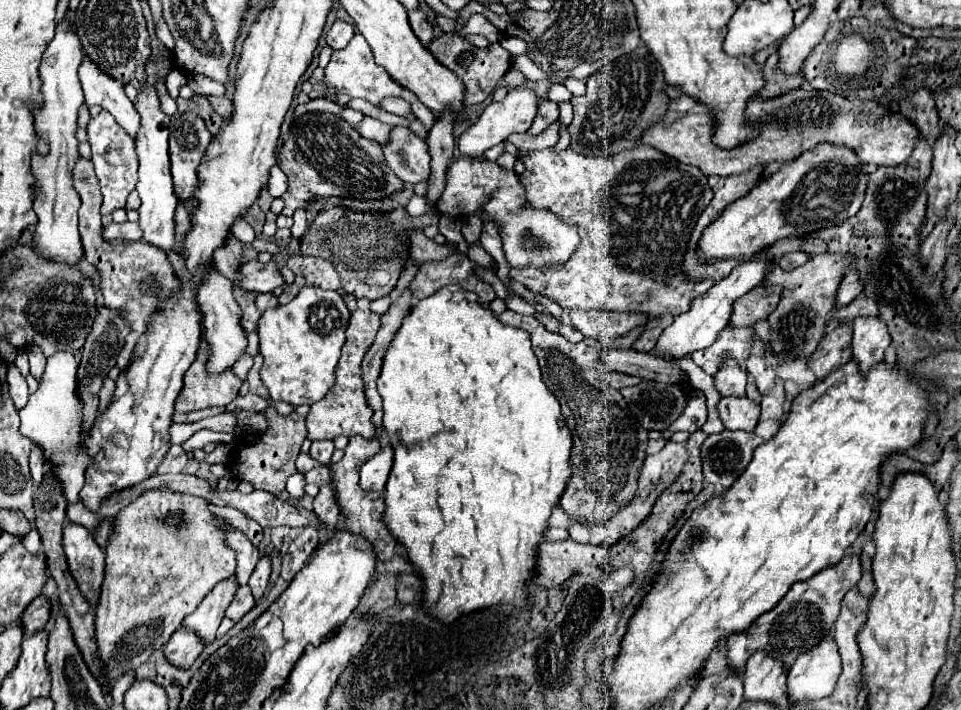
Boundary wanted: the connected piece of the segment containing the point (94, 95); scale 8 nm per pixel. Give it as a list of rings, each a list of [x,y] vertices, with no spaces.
[[[86,55],[78,69],[78,75],[86,97],[86,105],[88,107],[100,105],[106,111],[110,111],[116,117],[118,125],[124,127],[126,133],[132,135],[132,139],[136,141],[136,135],[140,129],[140,115],[132,107],[132,101],[126,97],[124,85],[108,77],[106,73],[102,73]]]

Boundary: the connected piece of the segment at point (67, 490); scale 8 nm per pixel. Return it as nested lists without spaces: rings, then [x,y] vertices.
[[[66,347],[64,351],[56,351],[46,359],[46,369],[40,377],[38,389],[30,395],[26,407],[20,411],[20,433],[28,437],[34,445],[38,445],[46,455],[46,465],[50,467],[52,475],[59,480],[64,499],[68,503],[80,501],[80,489],[84,485],[84,473],[90,463],[100,459],[100,455],[90,457],[86,451],[86,441],[82,439],[80,427],[80,411],[84,401],[78,393],[78,367],[80,367],[80,351]]]

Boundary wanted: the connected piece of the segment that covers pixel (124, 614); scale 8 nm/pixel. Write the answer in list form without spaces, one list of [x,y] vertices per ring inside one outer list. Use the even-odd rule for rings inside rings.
[[[150,489],[136,501],[124,507],[114,519],[114,531],[106,547],[106,577],[100,595],[100,607],[96,609],[96,645],[98,657],[104,665],[106,685],[114,687],[120,675],[136,671],[148,661],[154,647],[162,647],[170,635],[180,627],[182,619],[192,613],[202,597],[218,583],[234,575],[234,553],[224,545],[220,527],[212,521],[208,503],[202,497],[176,493],[170,489]],[[180,513],[180,525],[166,525],[168,515]]]

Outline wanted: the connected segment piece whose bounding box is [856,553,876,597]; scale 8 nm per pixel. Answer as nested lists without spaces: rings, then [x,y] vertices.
[[[862,553],[860,555],[860,561],[862,561],[862,579],[858,581],[858,591],[862,593],[862,595],[866,595],[866,597],[872,597],[874,595],[874,591],[876,591],[876,585],[874,585],[874,579],[872,579],[872,569],[870,569],[870,555],[866,555],[866,553]]]

